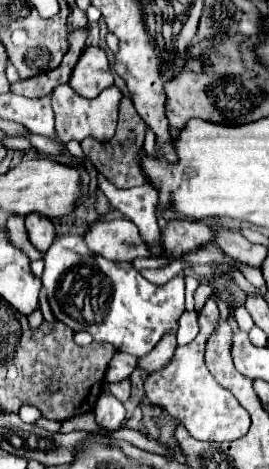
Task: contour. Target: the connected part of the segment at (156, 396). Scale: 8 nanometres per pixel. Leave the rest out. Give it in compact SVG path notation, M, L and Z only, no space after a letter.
M211 295L207 307L201 309L199 313L197 337L189 345L177 347L173 359L161 371L149 375L145 381L147 399L153 405L165 409L173 419L177 419L189 431L191 437L199 441L233 441L249 431L249 413L241 409L241 403L237 403L237 399L229 391L221 389L221 385L211 381L211 373L207 371L203 361L207 339L217 329L217 323L219 323L217 297Z

